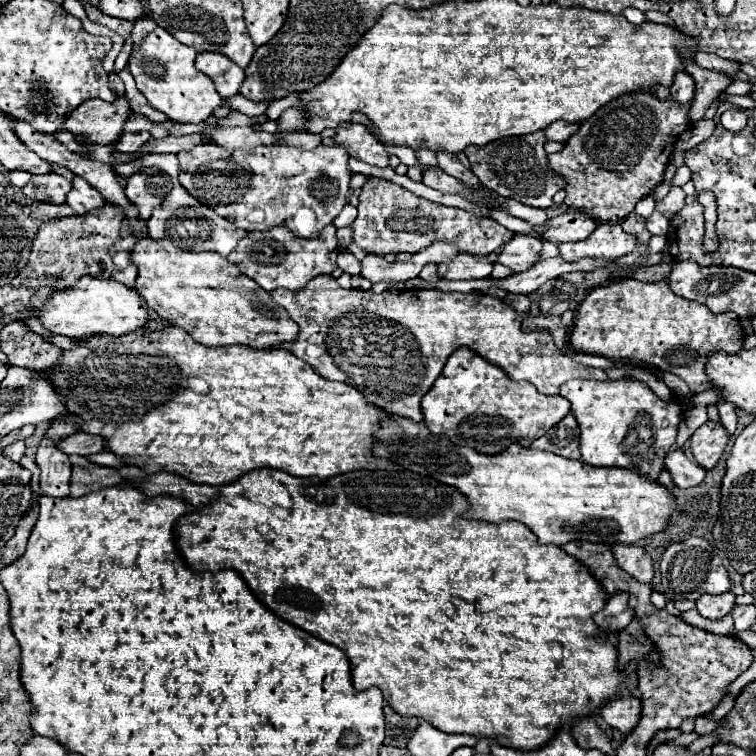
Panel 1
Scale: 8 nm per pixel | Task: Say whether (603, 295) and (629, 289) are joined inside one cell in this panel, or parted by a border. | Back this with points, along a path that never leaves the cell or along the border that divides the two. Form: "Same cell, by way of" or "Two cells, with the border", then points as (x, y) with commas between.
Same cell, by way of (614, 289)

